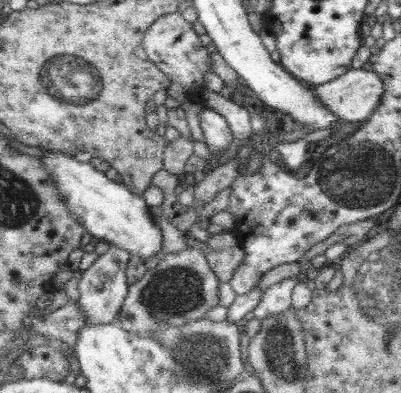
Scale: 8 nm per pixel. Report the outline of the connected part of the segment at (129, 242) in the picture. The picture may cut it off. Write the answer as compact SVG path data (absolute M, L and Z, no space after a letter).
M45 150L45 155L39 158L67 201L67 208L72 216L93 237L110 246L129 251L131 256L137 256L143 261L161 251L163 236L159 226L153 221L143 196L133 194L123 182L111 180L91 163L77 161L70 153Z

